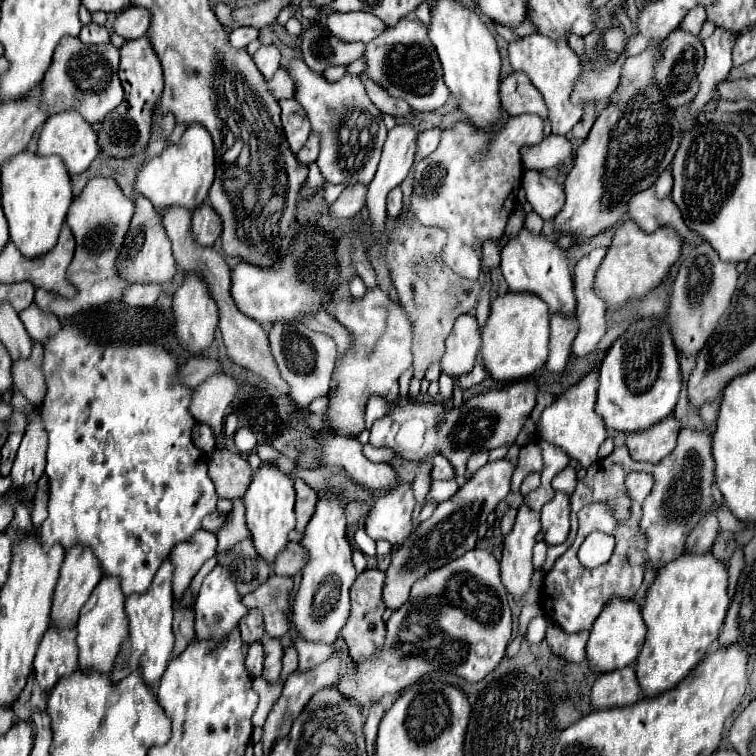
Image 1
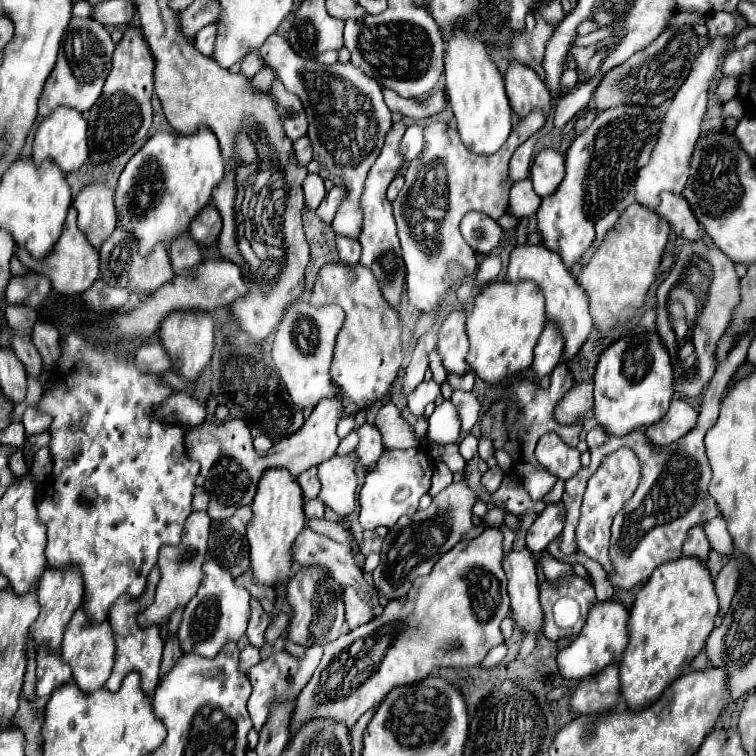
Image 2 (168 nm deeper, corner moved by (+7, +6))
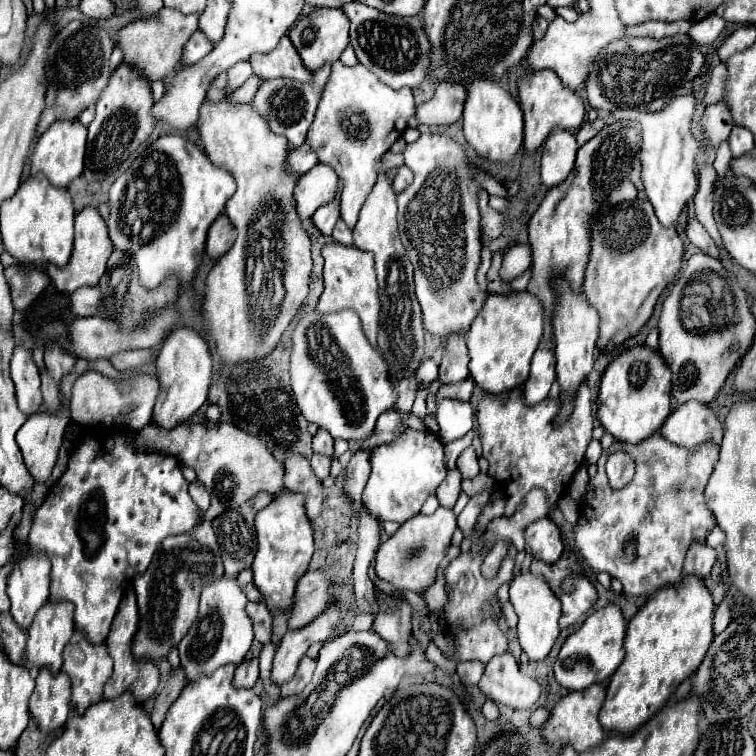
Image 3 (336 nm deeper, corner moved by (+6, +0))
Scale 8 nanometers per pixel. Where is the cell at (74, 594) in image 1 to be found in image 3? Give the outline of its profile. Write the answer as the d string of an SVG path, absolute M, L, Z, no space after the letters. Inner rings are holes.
M48 602L36 612L28 628L26 658L38 666L50 666L54 674L62 666L62 650L74 632L74 614L66 602Z

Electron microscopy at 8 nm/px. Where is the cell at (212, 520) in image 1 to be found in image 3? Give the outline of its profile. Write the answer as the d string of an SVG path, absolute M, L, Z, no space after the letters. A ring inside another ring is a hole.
M192 482L190 484L190 496L194 500L194 504L200 508L200 512L206 512L210 508L210 496L206 492L206 488L202 486L202 482Z

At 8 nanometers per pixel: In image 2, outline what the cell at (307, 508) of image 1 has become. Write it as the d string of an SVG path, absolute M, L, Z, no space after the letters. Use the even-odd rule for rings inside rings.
M313 466L313 468L309 468L309 470L305 470L305 472L297 478L297 482L301 484L301 490L303 490L305 500L315 498L315 496L319 494L319 490L321 490L321 482L319 482L317 468L315 468L315 466Z

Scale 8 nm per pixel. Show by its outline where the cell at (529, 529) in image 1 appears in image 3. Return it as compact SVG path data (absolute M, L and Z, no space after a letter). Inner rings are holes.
M520 572L510 584L510 602L514 606L514 612L518 614L518 640L520 640L522 650L526 652L530 660L544 660L550 654L550 648L554 646L560 634L558 598L546 586L546 580L542 576L536 576L532 572Z

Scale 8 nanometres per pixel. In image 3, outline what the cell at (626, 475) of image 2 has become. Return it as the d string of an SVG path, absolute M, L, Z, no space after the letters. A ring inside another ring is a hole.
M614 452L610 454L606 462L606 476L612 490L622 490L622 486L628 486L634 478L634 460L626 452Z

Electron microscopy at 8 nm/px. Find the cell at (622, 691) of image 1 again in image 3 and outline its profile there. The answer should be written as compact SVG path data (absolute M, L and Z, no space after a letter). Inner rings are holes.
M594 684L586 690L580 690L580 692L570 692L566 694L558 704L556 708L552 710L552 716L550 720L544 724L542 728L542 734L546 738L546 742L550 744L560 744L560 746L566 746L566 744L572 744L576 752L582 752L582 750L590 750L594 746L598 746L606 732L604 728L600 726L598 722L598 712L602 708L602 702L606 698L606 688L604 684Z

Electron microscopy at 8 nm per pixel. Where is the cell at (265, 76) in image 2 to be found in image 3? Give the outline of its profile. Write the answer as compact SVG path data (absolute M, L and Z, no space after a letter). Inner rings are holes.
M250 76L238 90L234 90L234 94L232 94L232 98L236 100L236 102L240 102L240 104L248 104L248 102L252 102L252 98L254 98L254 94L258 92L258 86L262 84L262 80L258 78L258 76Z

